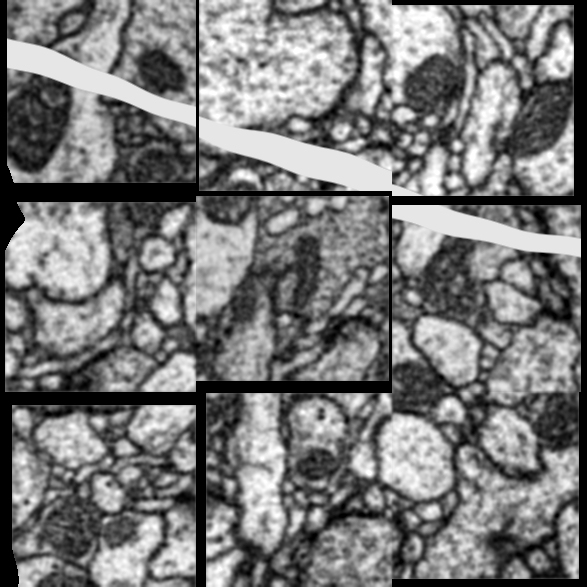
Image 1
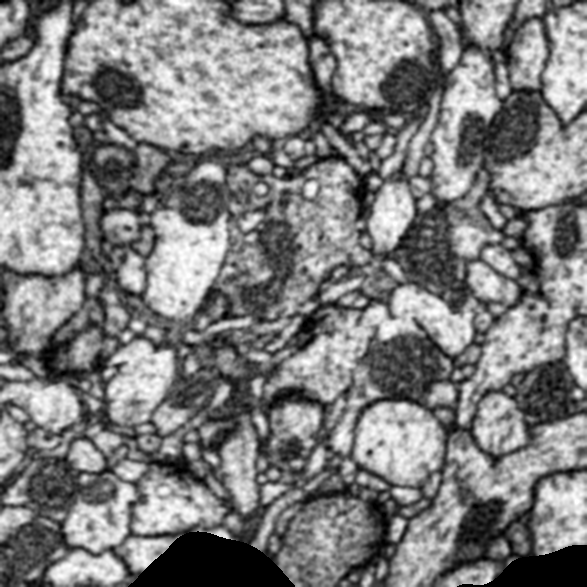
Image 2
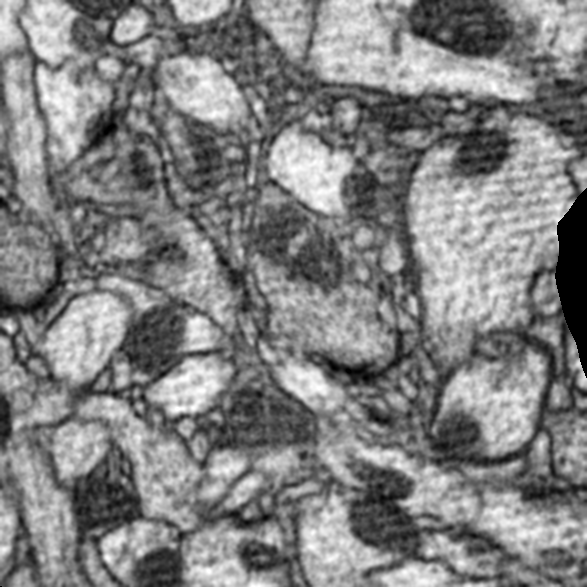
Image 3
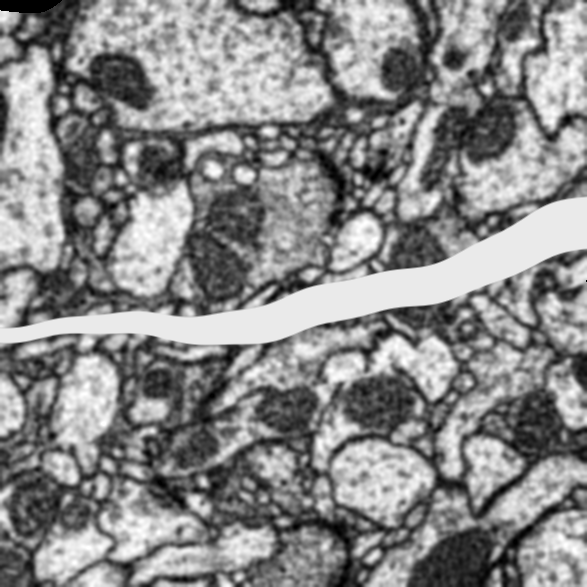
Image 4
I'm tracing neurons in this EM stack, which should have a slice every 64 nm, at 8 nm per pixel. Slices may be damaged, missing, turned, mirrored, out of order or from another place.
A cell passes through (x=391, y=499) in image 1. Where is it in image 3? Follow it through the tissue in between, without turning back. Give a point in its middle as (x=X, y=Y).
(x=57, y=306)

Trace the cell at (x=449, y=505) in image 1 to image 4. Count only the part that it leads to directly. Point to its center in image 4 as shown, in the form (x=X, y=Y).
(x=416, y=518)

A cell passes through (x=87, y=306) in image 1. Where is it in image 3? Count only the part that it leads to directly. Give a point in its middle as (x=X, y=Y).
(x=286, y=17)

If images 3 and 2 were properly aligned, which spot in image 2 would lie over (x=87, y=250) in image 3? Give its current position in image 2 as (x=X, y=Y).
(x=309, y=471)

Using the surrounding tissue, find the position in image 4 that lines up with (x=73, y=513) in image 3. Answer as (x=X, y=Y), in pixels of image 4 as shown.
(x=546, y=454)

